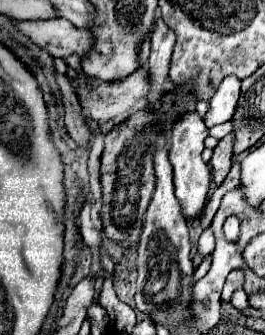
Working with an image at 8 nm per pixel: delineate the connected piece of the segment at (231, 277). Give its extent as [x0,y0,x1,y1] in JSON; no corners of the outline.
[222,270,244,302]

